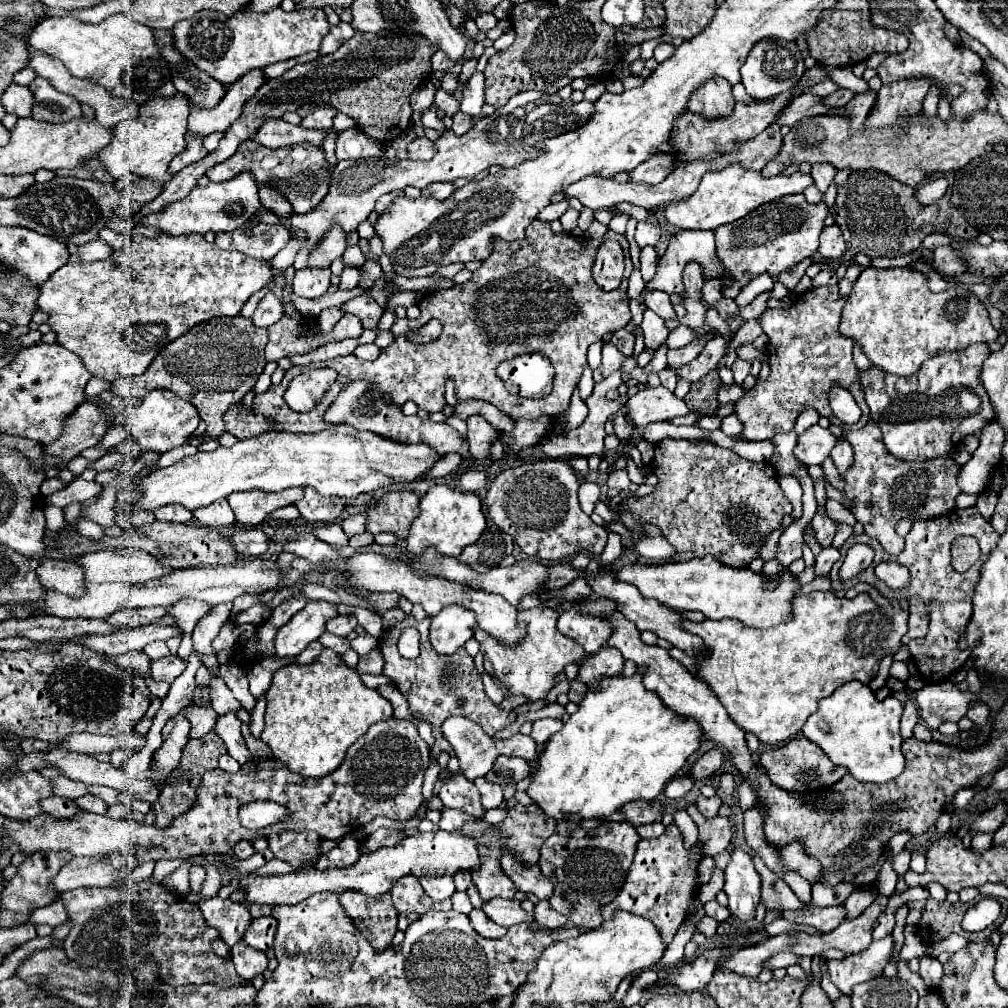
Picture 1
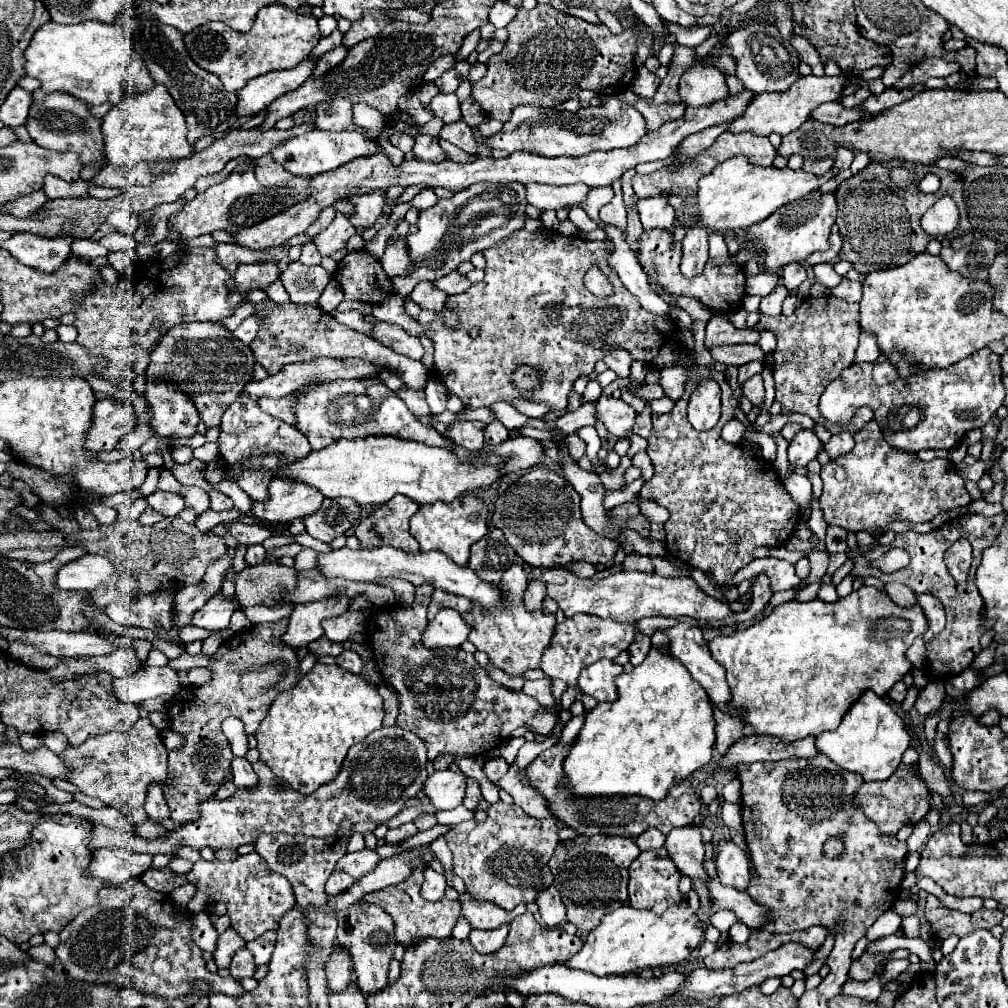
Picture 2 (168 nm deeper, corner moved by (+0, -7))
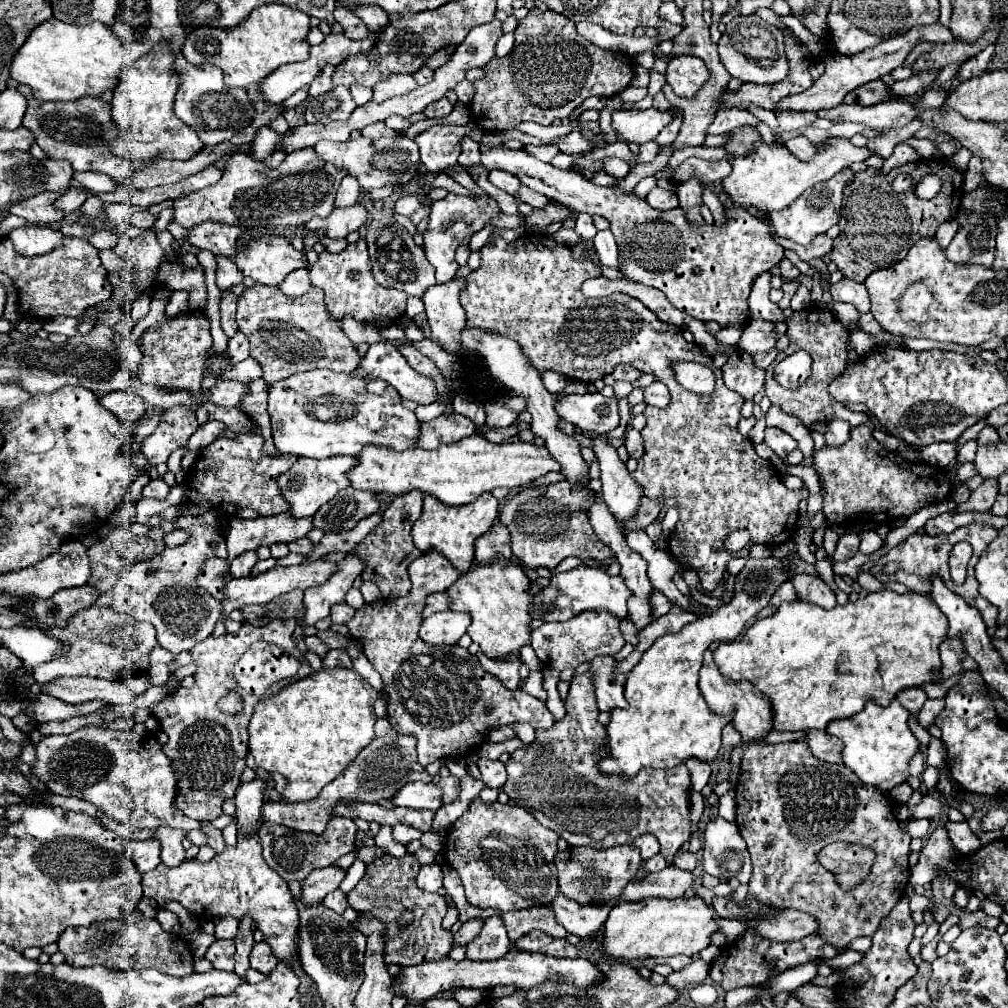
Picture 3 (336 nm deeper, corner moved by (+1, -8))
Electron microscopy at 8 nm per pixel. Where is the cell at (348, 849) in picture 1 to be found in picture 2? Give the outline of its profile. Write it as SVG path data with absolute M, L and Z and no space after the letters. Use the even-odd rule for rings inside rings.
M334 872L334 874L330 874L330 878L326 882L326 894L328 896L338 896L338 894L346 892L346 888L350 888L350 884L354 884L354 880L348 874Z

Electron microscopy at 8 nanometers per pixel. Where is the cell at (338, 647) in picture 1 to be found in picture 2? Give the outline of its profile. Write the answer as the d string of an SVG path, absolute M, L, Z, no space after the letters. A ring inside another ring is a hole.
M322 636L322 638L314 640L314 644L310 644L308 650L314 652L314 654L318 654L318 656L326 656L326 654L338 656L344 648L342 648L342 644L334 644L332 640L326 640L326 636Z

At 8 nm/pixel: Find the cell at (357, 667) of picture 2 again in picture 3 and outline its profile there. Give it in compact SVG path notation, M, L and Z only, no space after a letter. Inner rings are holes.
M331 649L325 657L323 657L323 667L343 667L343 669L351 669L353 661L347 655L345 649Z

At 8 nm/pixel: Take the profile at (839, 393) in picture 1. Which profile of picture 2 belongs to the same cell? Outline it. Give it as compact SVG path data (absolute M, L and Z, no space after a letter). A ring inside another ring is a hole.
M990 348L970 354L950 368L928 368L926 372L916 372L906 378L898 376L898 370L890 360L852 364L826 386L820 398L820 412L832 423L846 424L860 406L868 406L890 446L904 452L920 452L926 448L950 450L966 432L982 428L1004 404L1006 390L1000 382L1002 370L998 364L1000 356ZM912 408L920 410L920 422L914 428L906 428L904 416Z

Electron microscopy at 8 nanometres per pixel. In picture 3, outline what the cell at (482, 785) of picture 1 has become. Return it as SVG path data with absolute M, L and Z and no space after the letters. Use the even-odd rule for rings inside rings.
M449 775L449 777L445 777L445 779L439 779L437 781L439 785L441 785L441 789L443 789L443 803L453 803L457 797L459 797L459 779L457 777L453 777L453 775Z

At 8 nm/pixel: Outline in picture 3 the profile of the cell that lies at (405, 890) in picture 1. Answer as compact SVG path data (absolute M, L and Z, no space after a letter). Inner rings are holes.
M407 853L405 857L399 857L399 859L391 857L391 855L383 855L383 857L379 857L373 863L367 865L365 877L347 895L347 901L349 901L349 905L355 911L371 915L371 917L377 917L377 919L381 919L387 925L387 929L385 929L385 961L387 963L397 963L397 965L407 967L407 965L419 965L421 961L437 961L437 959L443 959L453 947L453 933L443 929L443 925L441 925L441 921L447 915L447 903L445 903L445 899L439 893L425 893L425 891L417 889L415 877L417 877L419 869L421 869L421 865L419 865L415 855ZM405 911L413 911L413 923L409 923L405 929L401 929L397 919Z

